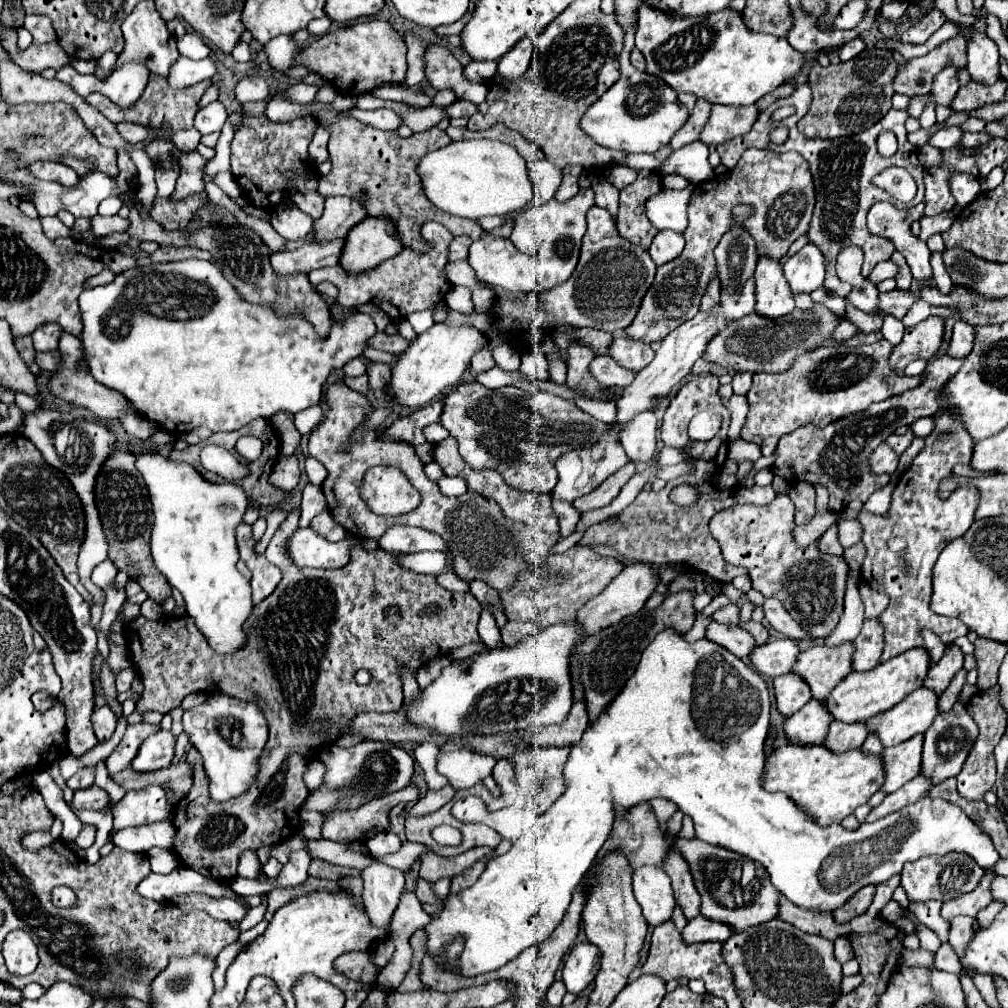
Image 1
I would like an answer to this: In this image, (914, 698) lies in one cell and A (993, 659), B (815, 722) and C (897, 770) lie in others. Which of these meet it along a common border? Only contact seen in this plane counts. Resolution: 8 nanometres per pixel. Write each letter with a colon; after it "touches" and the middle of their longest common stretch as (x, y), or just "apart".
A: apart
B: apart
C: touches (904, 741)

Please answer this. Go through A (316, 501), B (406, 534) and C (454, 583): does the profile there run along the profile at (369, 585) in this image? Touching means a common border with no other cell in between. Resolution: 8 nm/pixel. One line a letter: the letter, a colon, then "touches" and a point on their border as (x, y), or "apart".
A: touches (299, 517)
B: touches (387, 551)
C: touches (449, 589)

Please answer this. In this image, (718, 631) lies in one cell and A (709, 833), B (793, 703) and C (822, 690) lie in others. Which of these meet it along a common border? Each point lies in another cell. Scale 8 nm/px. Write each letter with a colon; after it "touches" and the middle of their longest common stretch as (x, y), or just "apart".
A: touches (722, 647)
B: apart
C: apart

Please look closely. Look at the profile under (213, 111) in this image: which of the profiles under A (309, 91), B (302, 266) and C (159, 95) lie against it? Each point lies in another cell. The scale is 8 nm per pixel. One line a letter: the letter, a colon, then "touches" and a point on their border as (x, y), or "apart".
A: apart
B: apart
C: touches (194, 117)

